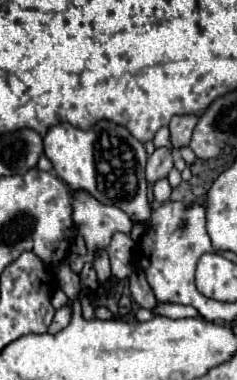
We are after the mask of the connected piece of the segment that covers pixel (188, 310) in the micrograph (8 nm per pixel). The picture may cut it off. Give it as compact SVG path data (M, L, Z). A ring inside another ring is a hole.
M158 303L152 313L180 319L180 317L198 317L198 311L192 305L178 305L178 303Z

